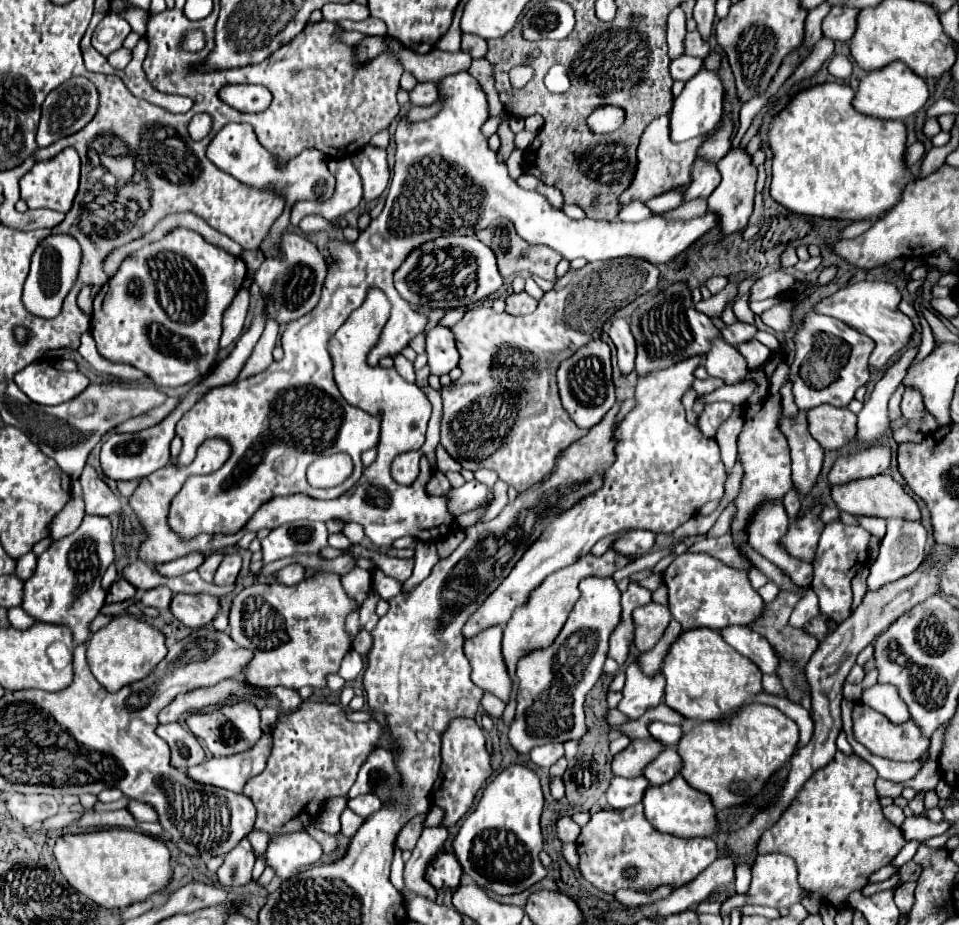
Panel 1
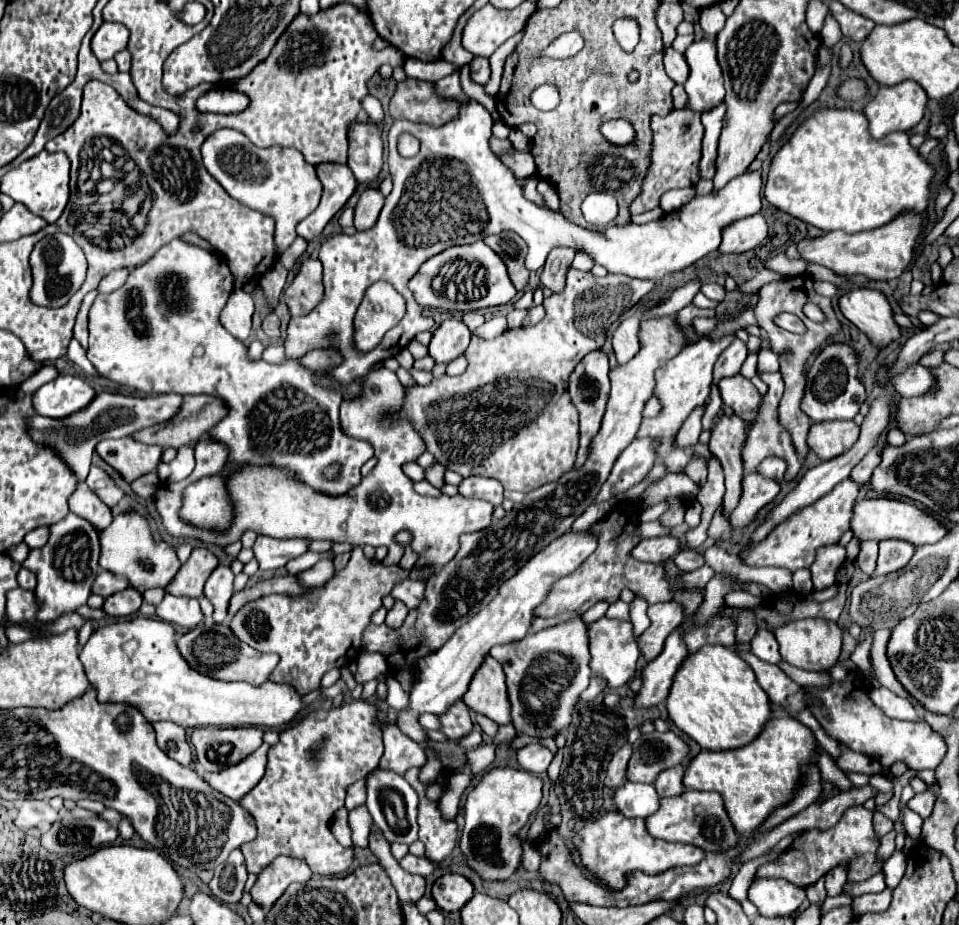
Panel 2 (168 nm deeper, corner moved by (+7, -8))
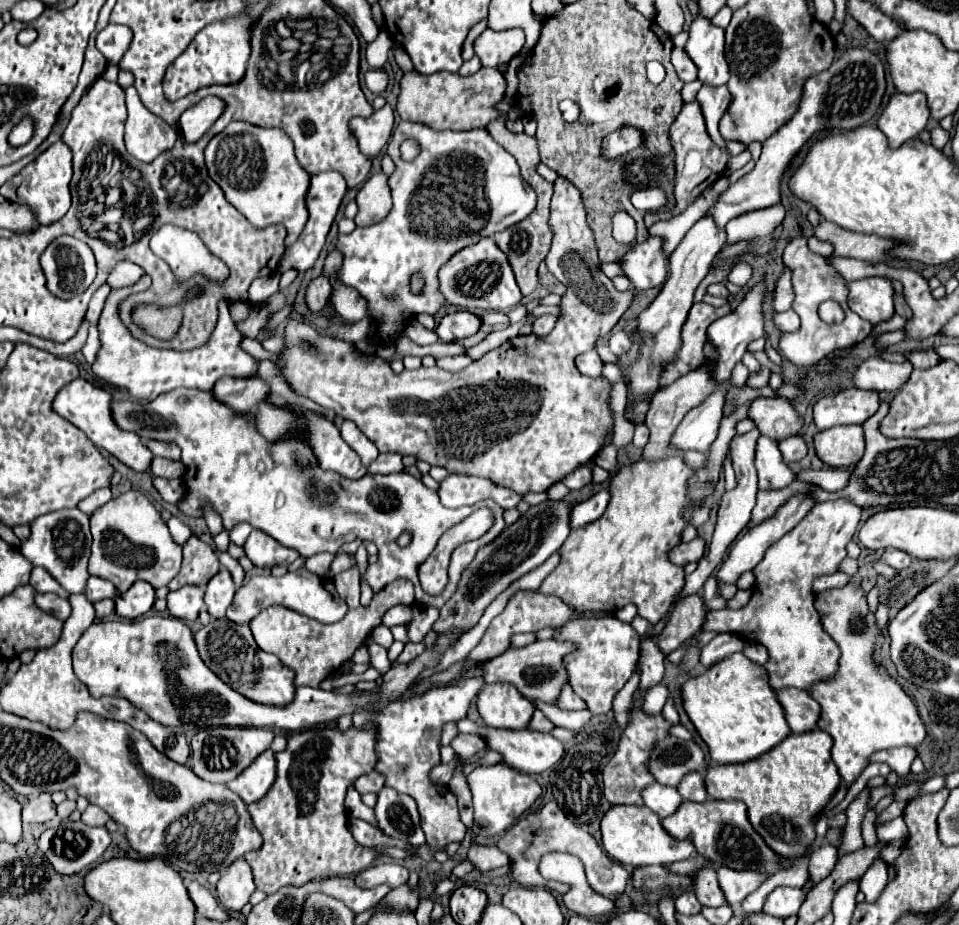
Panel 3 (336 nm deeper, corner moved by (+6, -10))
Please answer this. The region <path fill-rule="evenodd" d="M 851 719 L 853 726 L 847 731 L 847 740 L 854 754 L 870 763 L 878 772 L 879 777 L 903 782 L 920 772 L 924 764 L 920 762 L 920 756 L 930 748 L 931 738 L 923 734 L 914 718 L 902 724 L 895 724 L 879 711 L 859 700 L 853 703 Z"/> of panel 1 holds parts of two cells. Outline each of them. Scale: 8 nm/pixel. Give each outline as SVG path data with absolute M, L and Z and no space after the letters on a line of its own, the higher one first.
M859 700L853 703L851 719L854 738L864 745L872 755L891 759L891 761L912 762L920 760L920 756L930 748L931 738L923 734L914 718L908 719L902 724L895 724L879 711Z
M852 730L847 731L847 740L854 750L854 754L859 755L862 759L866 760L876 772L879 777L894 782L908 781L908 779L917 775L923 767L923 762L920 760L912 762L891 761L891 759L884 759L884 757L872 755L864 745L853 736Z

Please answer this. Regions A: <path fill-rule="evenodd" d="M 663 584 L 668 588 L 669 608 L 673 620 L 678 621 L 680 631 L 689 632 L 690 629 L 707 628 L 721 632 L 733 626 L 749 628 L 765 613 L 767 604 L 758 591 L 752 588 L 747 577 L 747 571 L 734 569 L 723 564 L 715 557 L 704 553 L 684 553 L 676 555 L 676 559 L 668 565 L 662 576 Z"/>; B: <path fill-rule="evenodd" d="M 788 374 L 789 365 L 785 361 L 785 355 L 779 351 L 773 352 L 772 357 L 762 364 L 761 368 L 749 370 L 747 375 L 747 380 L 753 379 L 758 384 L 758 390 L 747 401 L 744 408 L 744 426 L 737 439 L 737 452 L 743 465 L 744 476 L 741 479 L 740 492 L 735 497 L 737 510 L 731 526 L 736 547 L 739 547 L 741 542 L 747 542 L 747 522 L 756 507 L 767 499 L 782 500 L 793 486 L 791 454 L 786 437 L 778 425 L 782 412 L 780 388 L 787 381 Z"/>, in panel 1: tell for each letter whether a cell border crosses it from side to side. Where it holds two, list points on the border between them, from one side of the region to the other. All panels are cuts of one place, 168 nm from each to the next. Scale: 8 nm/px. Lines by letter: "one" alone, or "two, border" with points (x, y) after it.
A: one
B: one

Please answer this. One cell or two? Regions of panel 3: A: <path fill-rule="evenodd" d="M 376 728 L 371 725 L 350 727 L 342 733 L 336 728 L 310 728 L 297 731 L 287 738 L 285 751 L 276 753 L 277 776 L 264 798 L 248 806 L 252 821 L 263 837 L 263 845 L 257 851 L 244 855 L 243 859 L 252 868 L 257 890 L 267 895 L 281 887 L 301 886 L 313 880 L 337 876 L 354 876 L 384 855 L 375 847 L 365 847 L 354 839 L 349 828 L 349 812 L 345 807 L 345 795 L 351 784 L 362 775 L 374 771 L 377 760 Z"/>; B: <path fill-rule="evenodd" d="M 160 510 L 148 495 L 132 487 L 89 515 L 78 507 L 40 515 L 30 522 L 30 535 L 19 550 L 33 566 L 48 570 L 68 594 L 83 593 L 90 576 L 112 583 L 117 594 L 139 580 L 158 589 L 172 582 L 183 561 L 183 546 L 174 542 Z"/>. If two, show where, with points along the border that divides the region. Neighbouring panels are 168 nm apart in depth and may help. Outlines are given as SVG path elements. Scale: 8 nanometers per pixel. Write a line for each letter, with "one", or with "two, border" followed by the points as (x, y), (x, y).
A: one
B: two, border (89, 515), (88, 525), (92, 540), (87, 571), (91, 575)

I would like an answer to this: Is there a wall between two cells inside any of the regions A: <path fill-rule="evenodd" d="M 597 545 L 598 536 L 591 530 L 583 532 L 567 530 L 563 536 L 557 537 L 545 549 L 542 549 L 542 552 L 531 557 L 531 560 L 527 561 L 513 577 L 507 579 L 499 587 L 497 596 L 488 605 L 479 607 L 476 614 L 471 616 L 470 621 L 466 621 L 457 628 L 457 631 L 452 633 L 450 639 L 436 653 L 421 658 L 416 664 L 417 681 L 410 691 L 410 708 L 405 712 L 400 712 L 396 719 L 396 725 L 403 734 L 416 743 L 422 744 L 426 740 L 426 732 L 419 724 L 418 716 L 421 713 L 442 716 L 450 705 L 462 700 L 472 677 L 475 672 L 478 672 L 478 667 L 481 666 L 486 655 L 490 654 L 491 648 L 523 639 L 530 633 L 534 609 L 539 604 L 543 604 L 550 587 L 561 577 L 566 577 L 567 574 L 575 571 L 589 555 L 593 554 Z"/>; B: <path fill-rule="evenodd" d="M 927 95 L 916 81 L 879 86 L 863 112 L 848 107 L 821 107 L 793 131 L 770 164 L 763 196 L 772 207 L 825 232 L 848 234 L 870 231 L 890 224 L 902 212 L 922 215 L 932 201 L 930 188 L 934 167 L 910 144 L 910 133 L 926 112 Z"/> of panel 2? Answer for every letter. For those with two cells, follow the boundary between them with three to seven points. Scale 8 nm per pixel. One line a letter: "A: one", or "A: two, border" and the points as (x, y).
A: one
B: two, border (863, 112), (867, 121), (867, 130), (876, 139), (892, 131), (908, 132)

